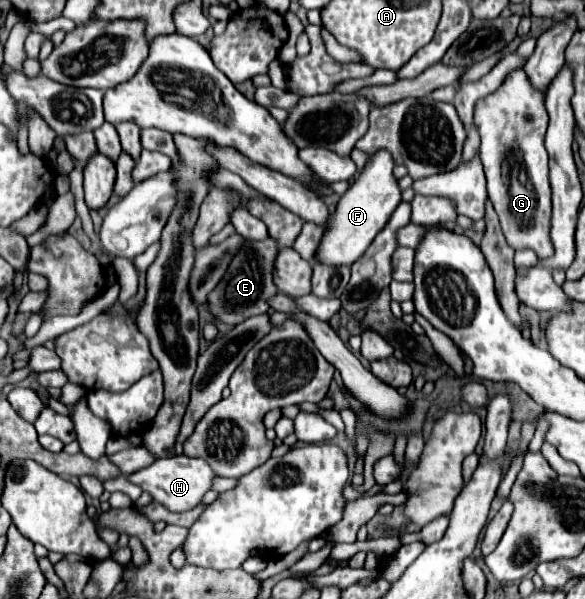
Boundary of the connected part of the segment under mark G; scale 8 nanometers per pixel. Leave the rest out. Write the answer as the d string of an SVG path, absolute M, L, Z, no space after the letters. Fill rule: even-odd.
M523 69L513 71L507 81L489 97L481 99L475 107L475 123L479 127L481 135L481 161L485 167L487 175L487 191L489 199L499 215L503 235L507 243L517 251L517 249L531 249L537 253L539 261L547 259L553 255L551 247L551 187L549 187L549 177L547 177L547 149L543 145L545 141L545 129L547 129L547 111L543 103L545 95L531 87L527 75Z

